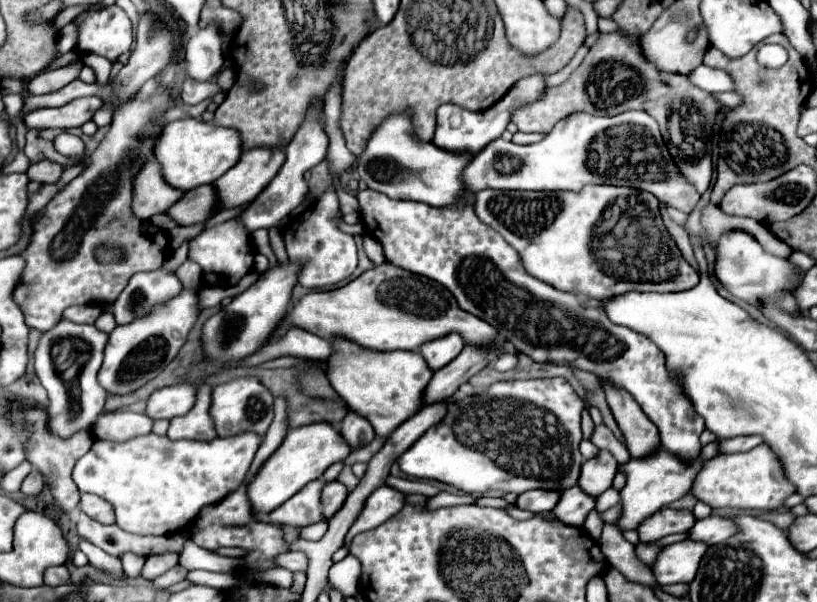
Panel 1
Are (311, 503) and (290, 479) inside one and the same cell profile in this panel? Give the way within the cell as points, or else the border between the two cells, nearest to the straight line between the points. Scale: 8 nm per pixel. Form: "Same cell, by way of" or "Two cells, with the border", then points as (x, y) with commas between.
Two cells, with the border (266, 518), (269, 516), (269, 513), (278, 509), (285, 501), (293, 497), (295, 493), (301, 491), (307, 483), (322, 478)

